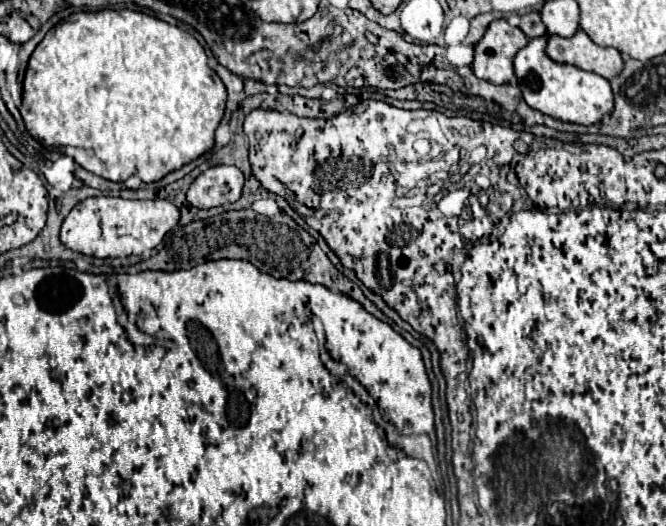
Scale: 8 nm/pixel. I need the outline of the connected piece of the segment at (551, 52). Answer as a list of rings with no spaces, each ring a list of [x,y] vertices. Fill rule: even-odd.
[[[578,30],[572,38],[550,36],[546,54],[560,64],[574,64],[582,70],[594,72],[612,80],[624,68],[624,60],[616,48],[596,46],[584,30]]]

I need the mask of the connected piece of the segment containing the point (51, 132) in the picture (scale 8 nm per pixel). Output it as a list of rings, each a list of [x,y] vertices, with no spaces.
[[[124,8],[124,10],[76,12],[70,16],[68,22],[62,22],[48,30],[48,34],[36,46],[36,50],[28,60],[28,68],[24,74],[24,94],[22,94],[20,114],[32,138],[40,140],[48,148],[60,148],[64,154],[72,156],[82,168],[86,168],[88,172],[100,178],[106,178],[110,182],[124,182],[128,176],[138,176],[142,182],[158,182],[168,172],[182,168],[184,164],[196,160],[198,156],[202,156],[214,146],[214,130],[218,128],[224,116],[224,106],[226,106],[226,88],[224,84],[222,86],[216,84],[216,80],[212,78],[206,52],[194,36],[190,36],[186,30],[180,30],[178,26],[172,26],[164,20],[158,20],[144,12],[134,12]]]

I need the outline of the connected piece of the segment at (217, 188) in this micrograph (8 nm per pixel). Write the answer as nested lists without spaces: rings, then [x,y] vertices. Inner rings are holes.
[[[214,166],[202,172],[188,188],[188,202],[196,208],[214,208],[236,202],[242,194],[244,174],[236,166]]]

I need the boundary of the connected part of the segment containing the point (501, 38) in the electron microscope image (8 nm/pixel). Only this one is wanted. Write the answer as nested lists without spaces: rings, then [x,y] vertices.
[[[494,20],[476,44],[474,74],[490,84],[508,84],[514,78],[512,60],[526,44],[528,38],[520,28],[510,26],[506,20]]]

